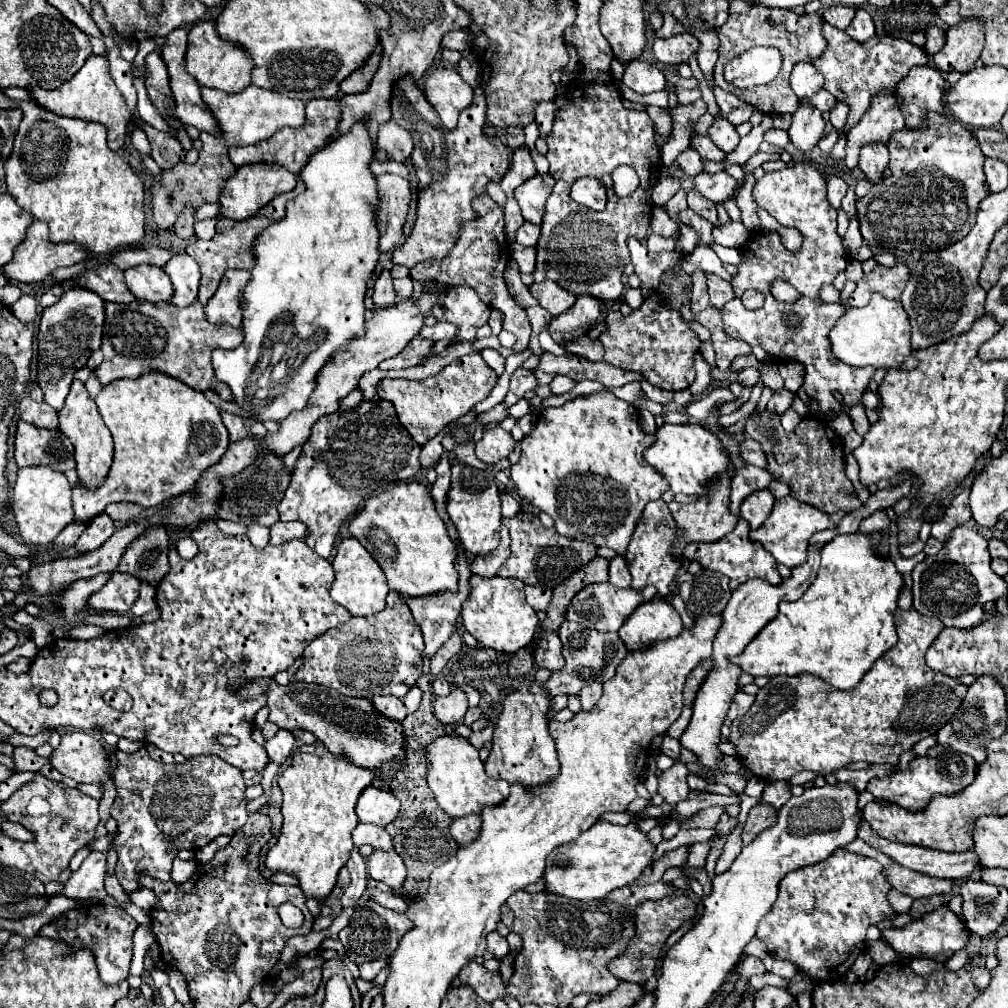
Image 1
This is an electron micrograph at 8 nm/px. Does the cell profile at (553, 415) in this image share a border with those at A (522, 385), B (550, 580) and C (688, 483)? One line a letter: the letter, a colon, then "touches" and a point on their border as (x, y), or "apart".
A: apart
B: touches (574, 538)
C: touches (652, 466)

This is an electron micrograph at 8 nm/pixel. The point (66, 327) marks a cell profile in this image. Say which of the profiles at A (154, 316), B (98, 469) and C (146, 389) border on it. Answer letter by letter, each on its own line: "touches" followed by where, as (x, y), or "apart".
A: touches (103, 325)
B: touches (66, 396)
C: apart

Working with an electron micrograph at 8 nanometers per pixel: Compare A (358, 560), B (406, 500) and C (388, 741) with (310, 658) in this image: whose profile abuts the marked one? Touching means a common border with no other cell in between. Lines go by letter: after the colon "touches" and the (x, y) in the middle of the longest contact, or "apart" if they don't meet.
A: touches (376, 612)
B: touches (397, 592)
C: touches (334, 688)

